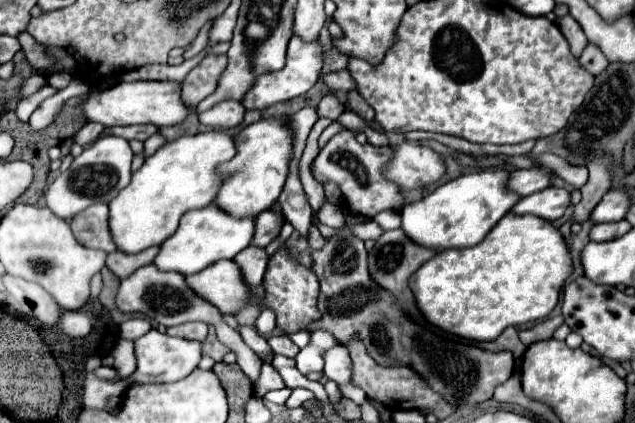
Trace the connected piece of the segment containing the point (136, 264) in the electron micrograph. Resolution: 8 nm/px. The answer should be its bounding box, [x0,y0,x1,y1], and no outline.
[105,247,159,279]

